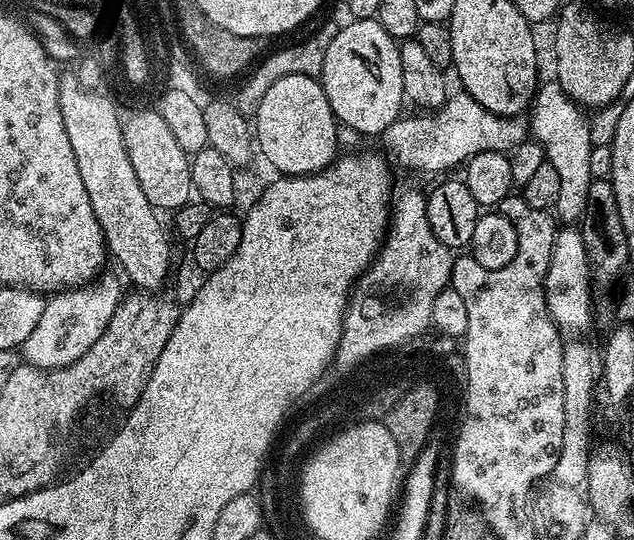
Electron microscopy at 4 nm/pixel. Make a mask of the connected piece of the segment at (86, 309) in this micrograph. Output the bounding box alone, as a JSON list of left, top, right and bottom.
[21,275,124,366]

